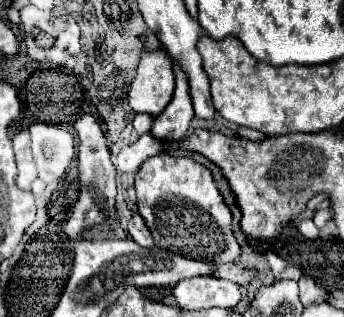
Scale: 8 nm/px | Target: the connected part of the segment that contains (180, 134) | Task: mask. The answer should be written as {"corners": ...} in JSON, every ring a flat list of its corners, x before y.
{"corners":[[175,66,175,80,177,80,177,86,175,86,173,100,155,118,153,128,151,128,151,136,155,136,159,142,167,142,167,144,183,140,189,130,189,124,193,120,193,106,191,106,191,98,189,98,187,80,179,66]]}

